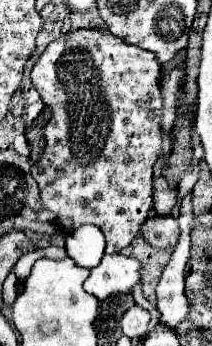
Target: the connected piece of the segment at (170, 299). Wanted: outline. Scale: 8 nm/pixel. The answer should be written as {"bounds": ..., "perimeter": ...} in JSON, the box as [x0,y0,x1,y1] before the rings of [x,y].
{"bounds":[157,196,193,329],"perimeter":[[[185,196],[179,205],[179,227],[181,227],[181,237],[175,245],[175,251],[171,255],[171,261],[167,263],[161,281],[157,285],[157,311],[159,311],[159,321],[165,323],[167,327],[175,329],[189,311],[189,303],[185,299],[185,289],[183,289],[183,273],[185,273],[185,263],[189,259],[191,251],[191,221],[193,221],[192,196]]]}

